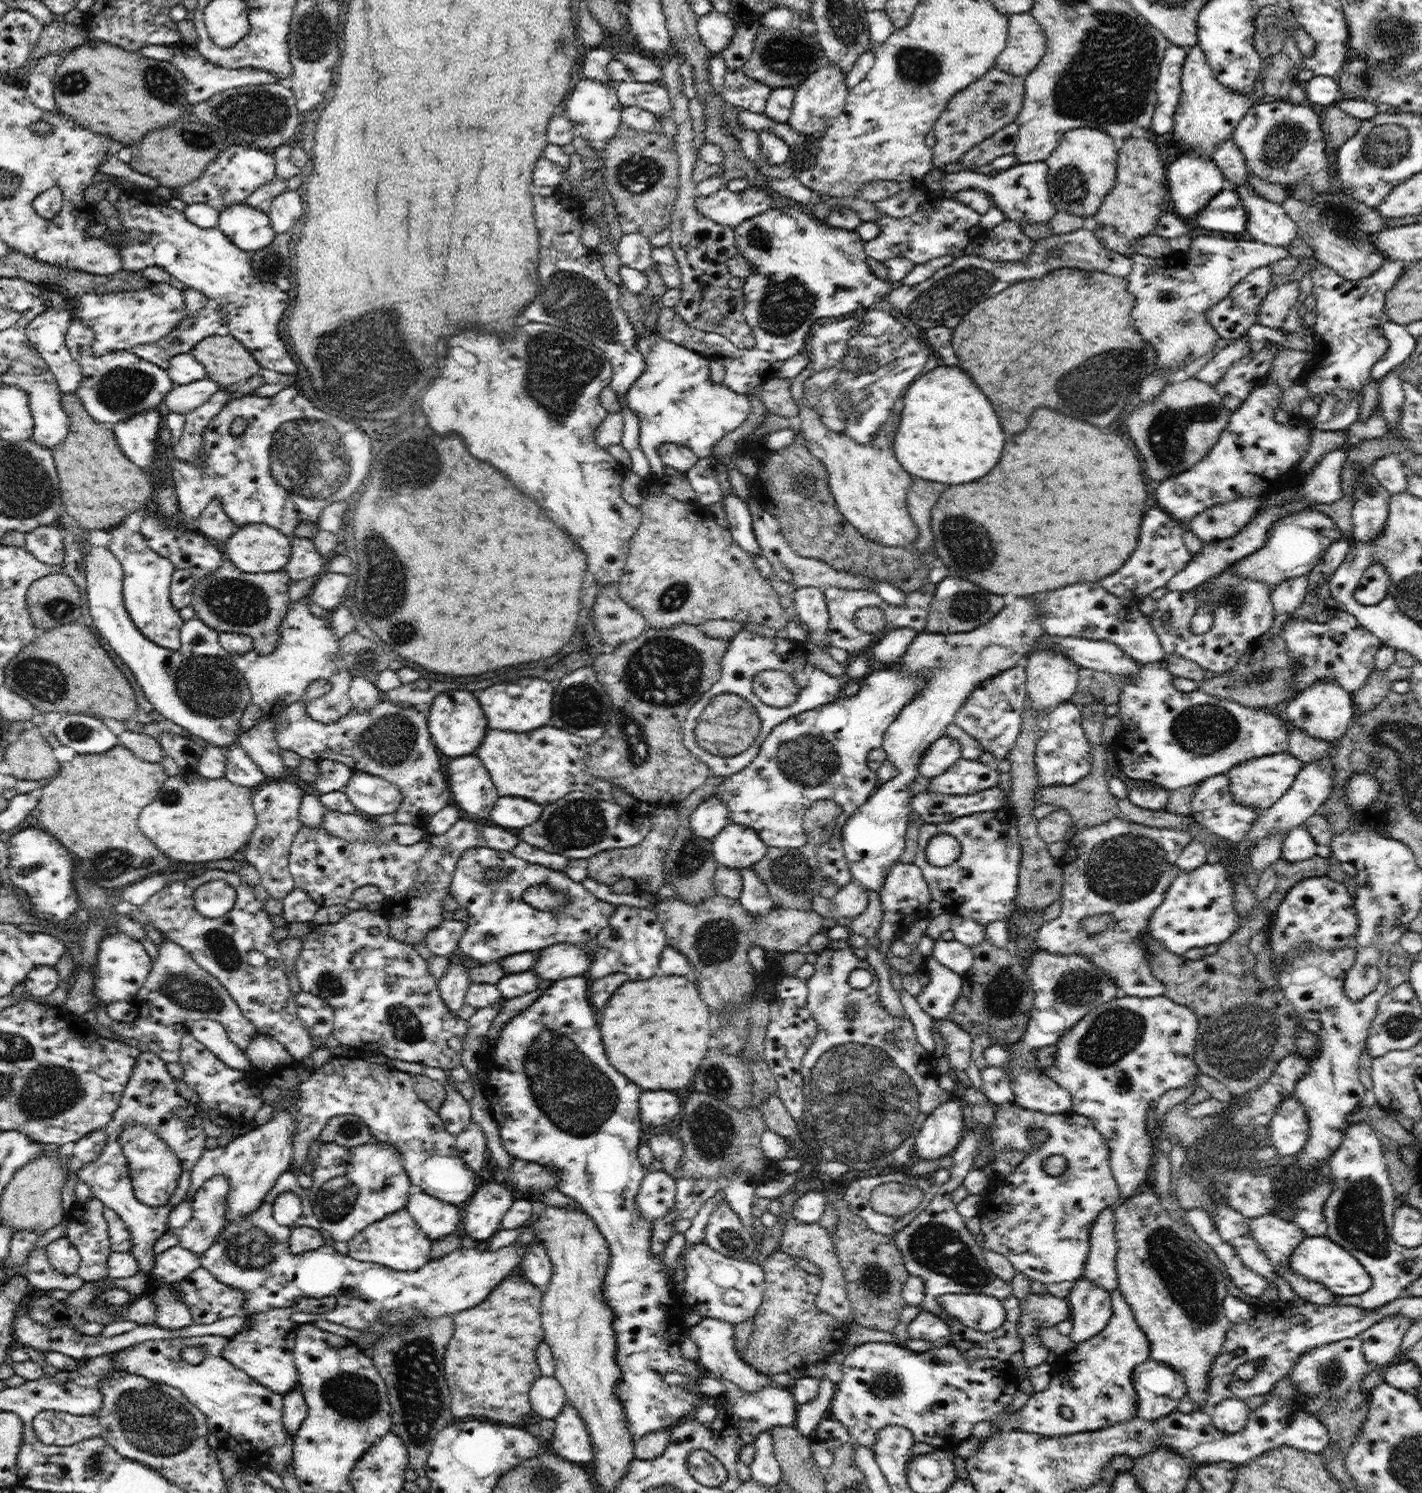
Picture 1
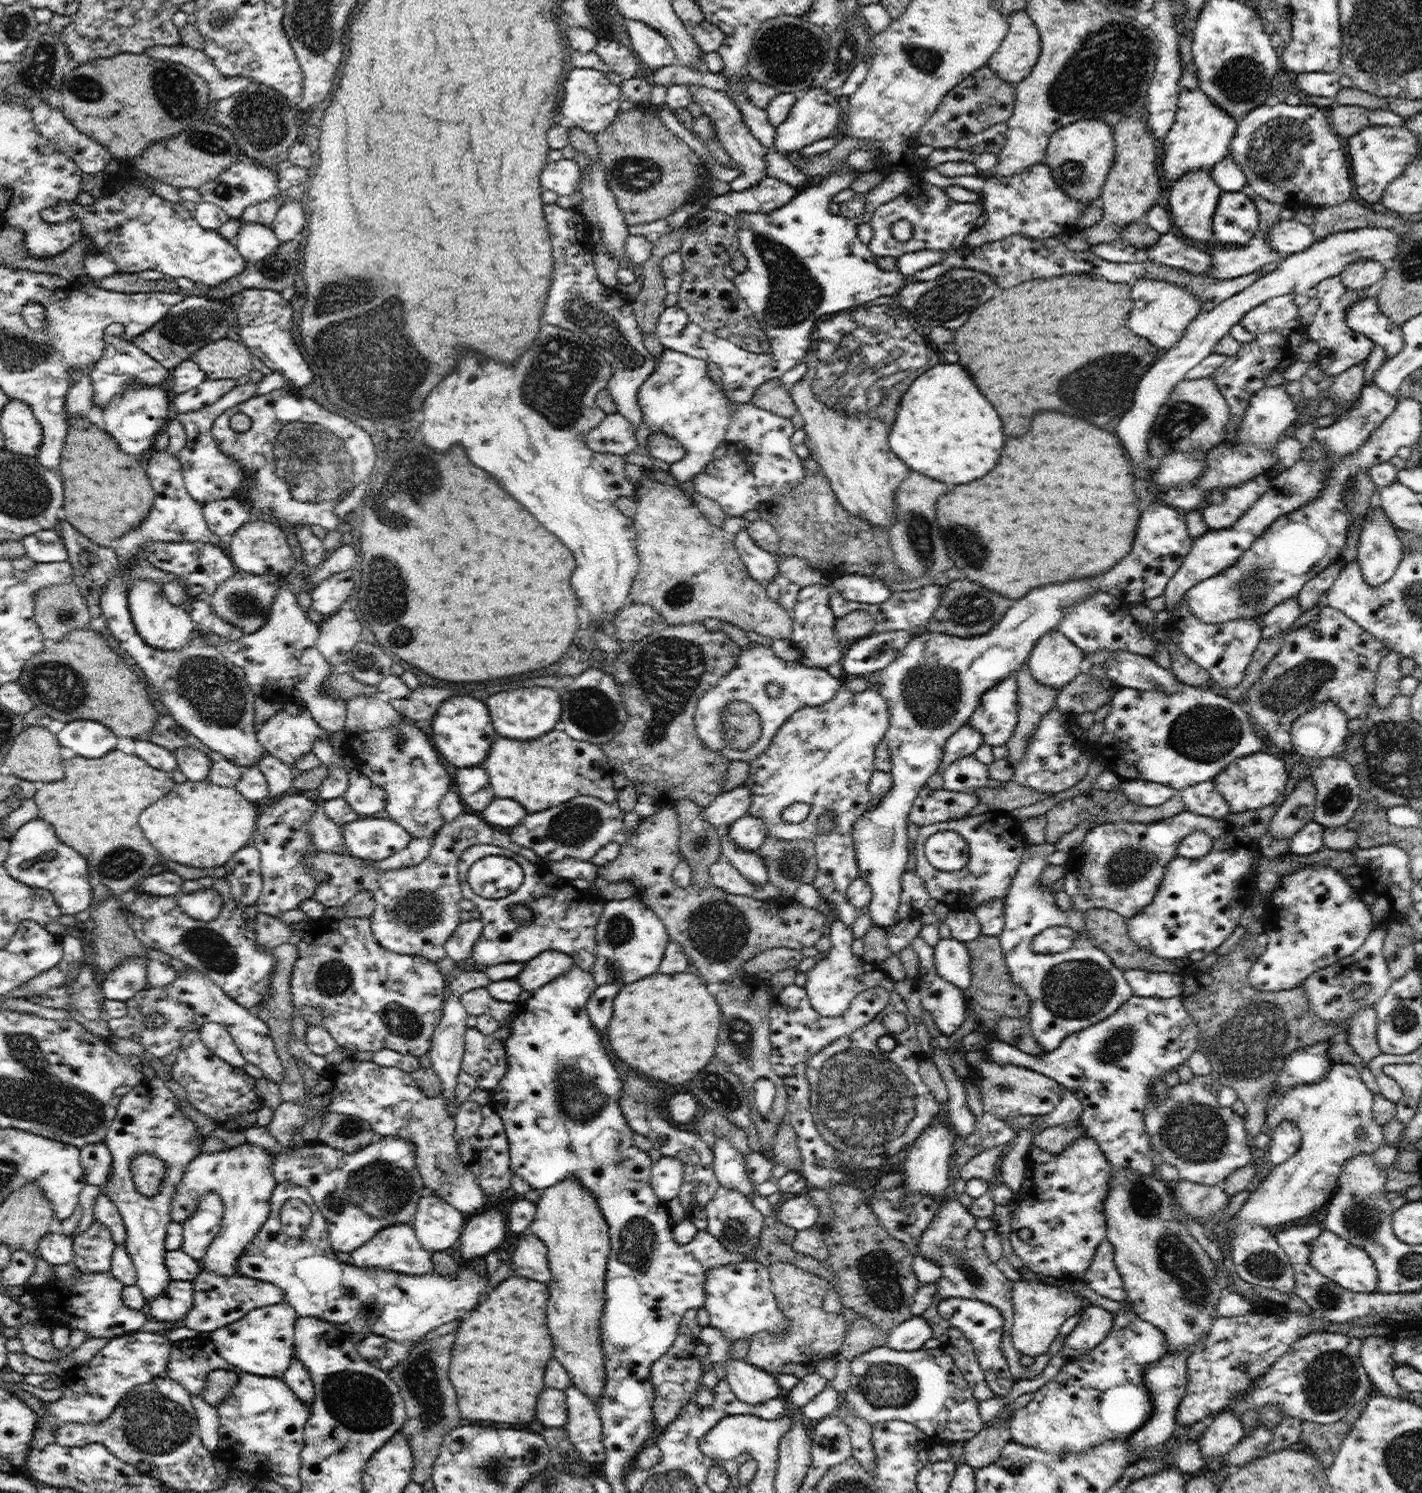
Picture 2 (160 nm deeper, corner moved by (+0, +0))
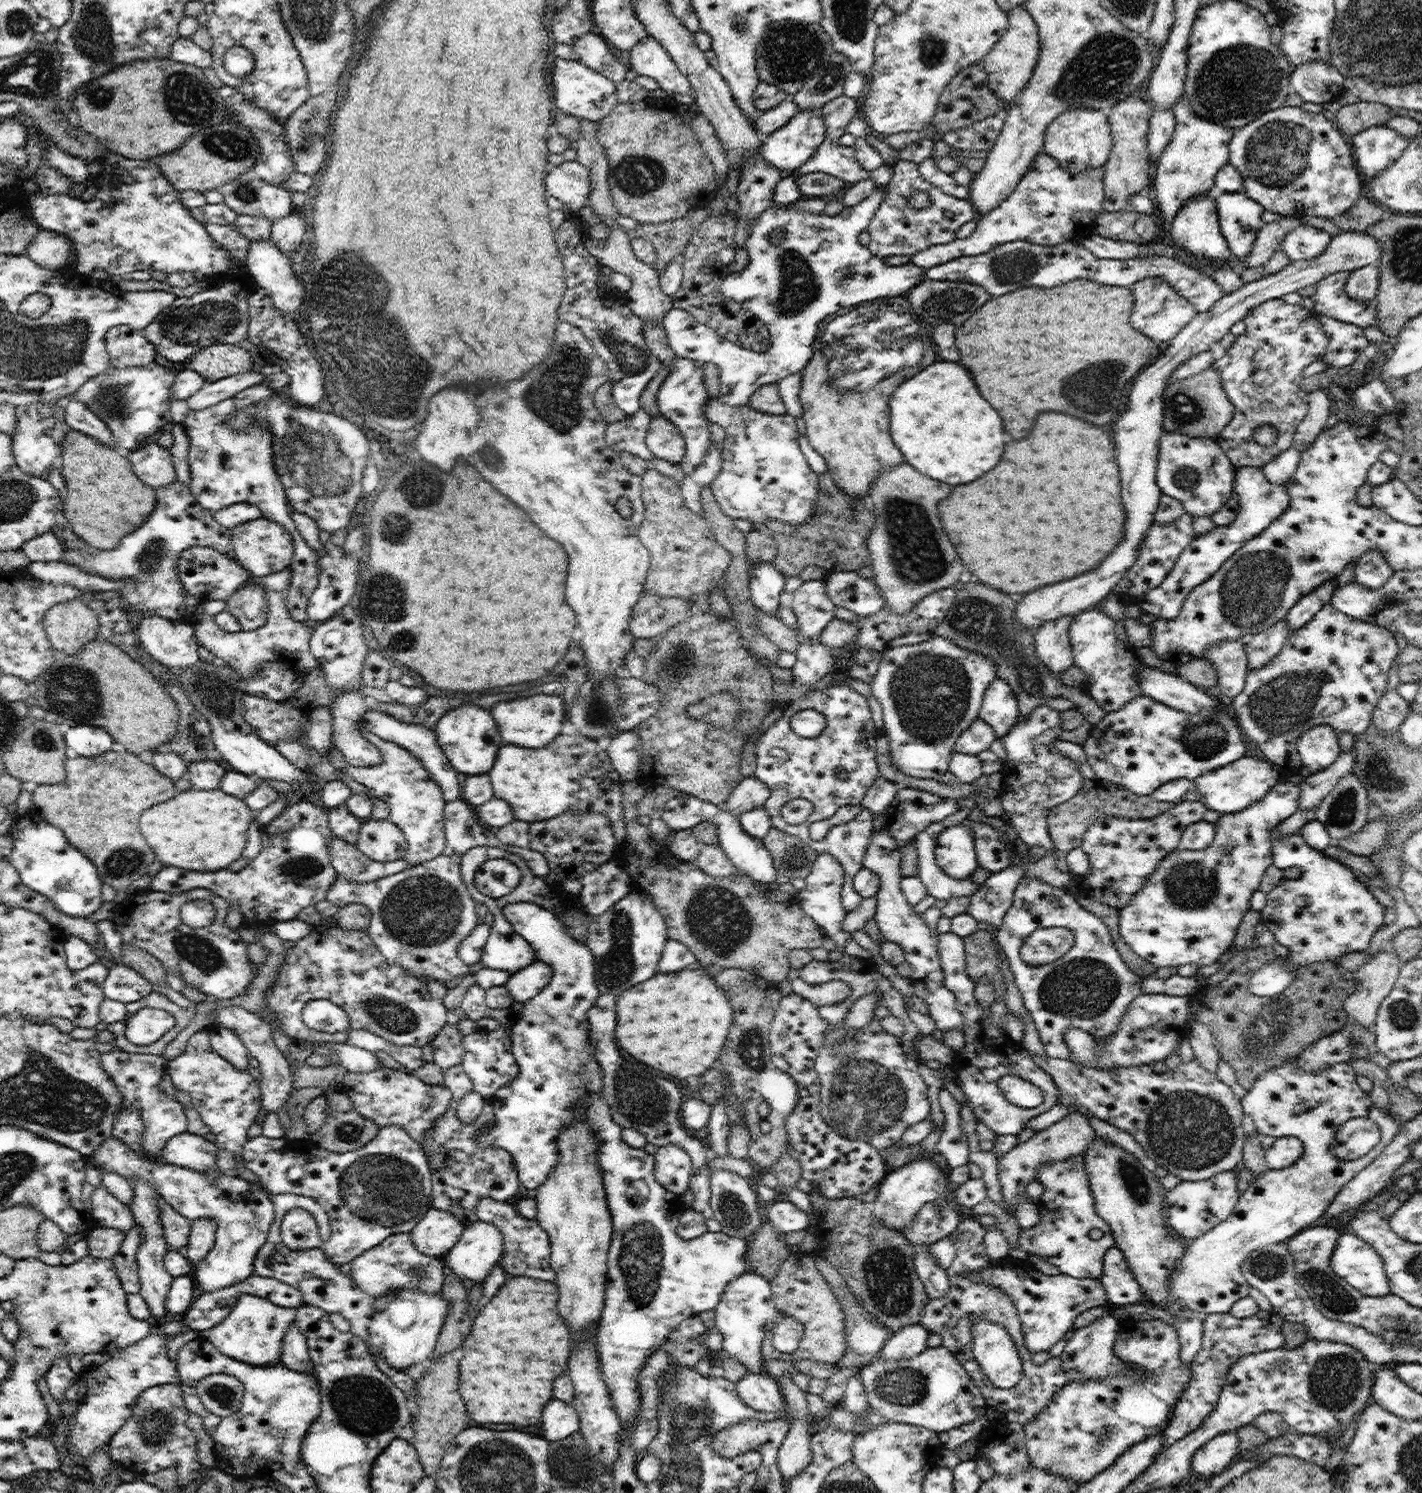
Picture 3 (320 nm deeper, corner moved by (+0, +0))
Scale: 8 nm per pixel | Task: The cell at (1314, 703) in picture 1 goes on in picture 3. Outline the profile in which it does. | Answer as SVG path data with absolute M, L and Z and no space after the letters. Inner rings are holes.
M1330 725L1312 727L1300 735L1297 751L1303 766L1310 768L1311 774L1327 768L1340 756L1337 735Z

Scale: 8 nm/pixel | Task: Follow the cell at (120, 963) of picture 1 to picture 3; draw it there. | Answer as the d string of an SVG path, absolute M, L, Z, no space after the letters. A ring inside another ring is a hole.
M109 963L103 993L105 998L121 1003L136 1002L152 992L152 985L136 969L122 963Z

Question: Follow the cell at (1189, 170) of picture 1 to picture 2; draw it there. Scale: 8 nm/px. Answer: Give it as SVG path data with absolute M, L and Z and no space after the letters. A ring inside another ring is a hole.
M1192 171L1186 173L1176 183L1172 183L1169 188L1169 191L1165 191L1164 202L1172 217L1175 231L1184 238L1192 238L1210 245L1216 244L1216 240L1213 240L1213 216L1223 191L1212 179L1212 172Z

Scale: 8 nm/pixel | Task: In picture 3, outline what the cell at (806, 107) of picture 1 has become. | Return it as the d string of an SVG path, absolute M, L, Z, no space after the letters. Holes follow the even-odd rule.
M821 110L800 111L779 130L770 134L762 143L763 157L784 175L791 175L818 151L826 138L826 125Z

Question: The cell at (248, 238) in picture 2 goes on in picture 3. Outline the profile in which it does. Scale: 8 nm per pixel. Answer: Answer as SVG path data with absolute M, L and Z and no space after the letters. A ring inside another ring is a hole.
M250 241L248 247L248 256L246 259L246 266L248 272L255 279L256 285L260 286L262 290L268 291L269 300L282 314L291 317L292 313L296 312L302 304L302 298L306 291L302 285L302 278L298 278L294 269L291 267L291 260L288 256L284 255L282 251L268 241Z

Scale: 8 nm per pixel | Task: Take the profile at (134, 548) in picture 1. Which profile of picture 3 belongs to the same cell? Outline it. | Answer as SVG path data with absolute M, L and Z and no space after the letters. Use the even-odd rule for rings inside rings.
M142 615L136 617L135 626L137 637L142 648L155 661L160 662L176 674L178 670L188 669L200 661L200 645L195 637L195 631L191 624L177 621L170 621L158 615Z

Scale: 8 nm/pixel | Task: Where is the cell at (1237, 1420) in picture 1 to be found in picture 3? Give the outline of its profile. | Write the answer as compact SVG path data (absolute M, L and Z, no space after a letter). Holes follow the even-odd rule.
M1236 1430L1216 1435L1195 1450L1191 1460L1191 1474L1210 1476L1224 1472L1236 1460L1240 1439Z

